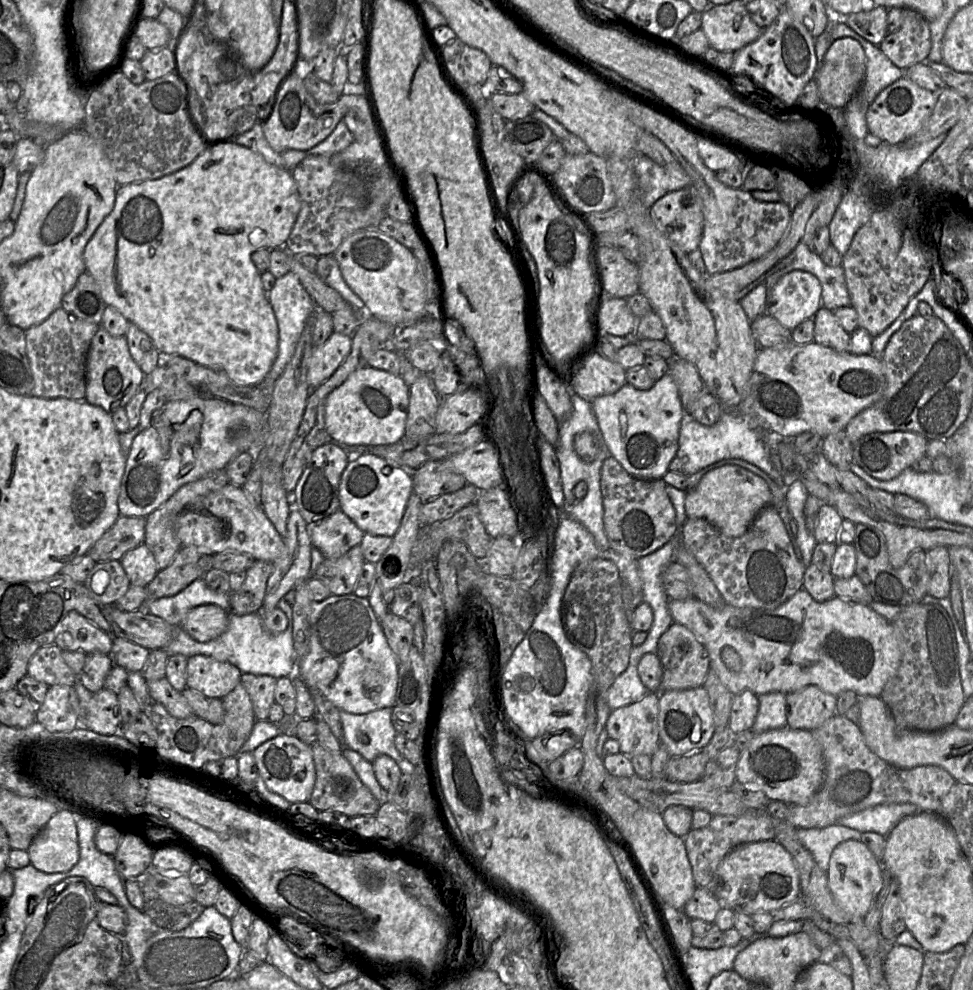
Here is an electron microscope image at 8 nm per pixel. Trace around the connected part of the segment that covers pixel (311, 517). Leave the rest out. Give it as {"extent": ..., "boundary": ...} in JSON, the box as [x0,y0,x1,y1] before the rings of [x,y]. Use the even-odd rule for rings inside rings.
{"extent":[291,442,349,525],"boundary":[[[333,442],[316,448],[305,465],[303,473],[291,495],[291,507],[295,507],[308,525],[314,525],[340,511],[339,483],[349,462],[349,455]]]}

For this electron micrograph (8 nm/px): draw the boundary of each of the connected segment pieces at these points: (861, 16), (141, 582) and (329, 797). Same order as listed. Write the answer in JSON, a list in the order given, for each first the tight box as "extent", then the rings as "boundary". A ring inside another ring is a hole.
[{"extent":[842,7,888,46],"boundary":[[[876,7],[869,11],[859,11],[842,16],[842,20],[858,35],[879,46],[887,32],[888,9]]]},{"extent":[120,543,158,587],"boundary":[[[145,543],[126,552],[120,563],[132,586],[147,587],[158,573],[154,555]]]},{"extent":[309,741,381,817],"boundary":[[[318,741],[311,745],[316,771],[316,781],[309,802],[318,811],[337,811],[348,817],[373,815],[378,812],[381,802],[363,784],[354,768],[343,754],[333,754]]]}]

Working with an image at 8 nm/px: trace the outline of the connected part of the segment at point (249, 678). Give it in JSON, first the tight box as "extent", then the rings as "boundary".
{"extent":[241,673,277,720],"boundary":[[[242,673],[241,684],[250,697],[256,720],[268,720],[270,708],[275,702],[277,679],[269,675]]]}

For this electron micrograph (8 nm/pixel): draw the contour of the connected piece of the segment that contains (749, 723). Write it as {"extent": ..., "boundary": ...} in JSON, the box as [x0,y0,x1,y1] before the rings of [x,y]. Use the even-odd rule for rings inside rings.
{"extent":[728,691,759,735],"boundary":[[[743,691],[734,695],[728,728],[732,735],[751,729],[759,711],[758,696],[752,691]]]}

